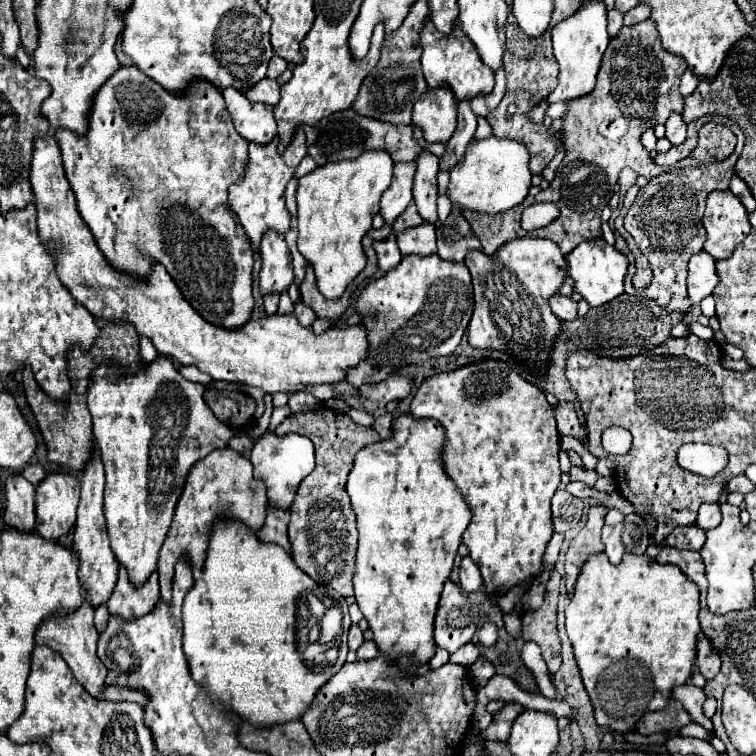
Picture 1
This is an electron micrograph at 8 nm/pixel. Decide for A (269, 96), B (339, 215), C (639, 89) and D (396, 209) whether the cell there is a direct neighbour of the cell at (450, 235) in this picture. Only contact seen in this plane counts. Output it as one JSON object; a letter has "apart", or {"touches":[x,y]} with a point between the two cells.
{"A":"apart","B":"apart","C":{"touches":[471,228]},"D":"apart"}

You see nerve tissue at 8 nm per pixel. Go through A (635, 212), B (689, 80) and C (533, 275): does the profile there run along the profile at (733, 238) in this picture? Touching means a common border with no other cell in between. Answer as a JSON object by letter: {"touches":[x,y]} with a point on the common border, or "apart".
{"A":{"touches":[703,214]},"B":"apart","C":"apart"}

